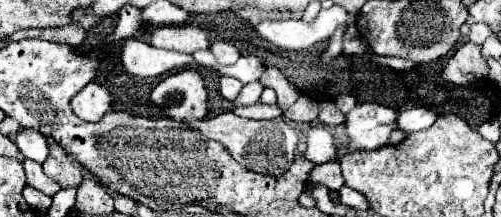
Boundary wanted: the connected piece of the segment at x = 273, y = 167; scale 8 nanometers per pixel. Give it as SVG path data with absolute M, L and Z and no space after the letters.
M223 112L211 120L203 120L201 134L223 144L243 168L269 176L281 176L285 174L285 170L289 170L289 166L295 162L295 150L303 136L301 130L285 118L247 120L235 116L233 112Z

